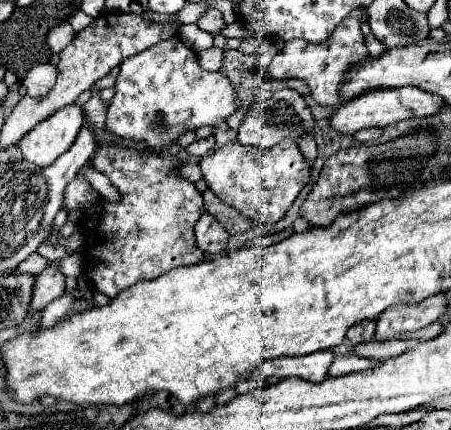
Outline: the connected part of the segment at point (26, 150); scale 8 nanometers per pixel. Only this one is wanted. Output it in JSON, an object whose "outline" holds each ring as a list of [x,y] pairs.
{"outline":[[[70,104],[56,110],[18,142],[22,158],[36,166],[50,166],[74,144],[82,124],[84,110],[80,104]]]}

